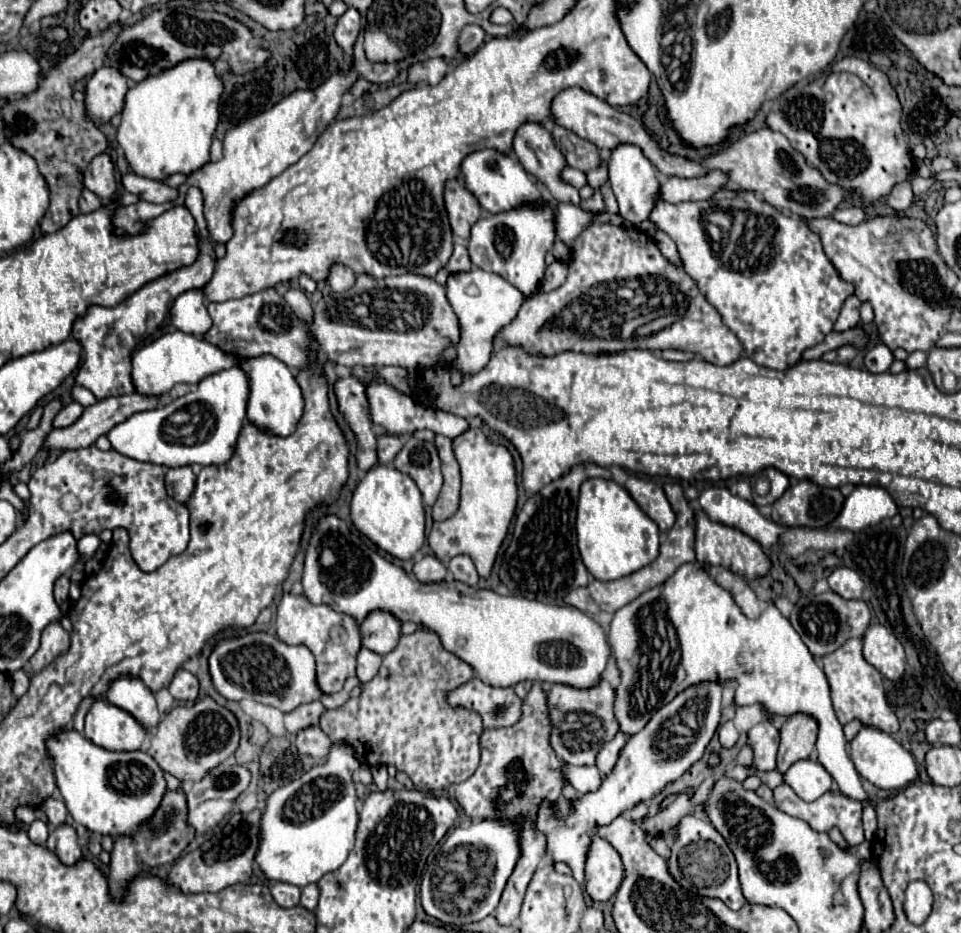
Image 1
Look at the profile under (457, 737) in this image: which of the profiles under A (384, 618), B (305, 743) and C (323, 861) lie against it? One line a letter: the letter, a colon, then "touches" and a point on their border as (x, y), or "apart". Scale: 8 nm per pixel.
A: touches (394, 647)
B: touches (326, 735)
C: touches (353, 751)

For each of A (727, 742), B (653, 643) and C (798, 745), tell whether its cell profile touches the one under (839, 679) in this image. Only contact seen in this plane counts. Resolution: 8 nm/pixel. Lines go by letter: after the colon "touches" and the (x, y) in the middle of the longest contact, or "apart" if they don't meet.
A: apart
B: touches (830, 693)
C: apart

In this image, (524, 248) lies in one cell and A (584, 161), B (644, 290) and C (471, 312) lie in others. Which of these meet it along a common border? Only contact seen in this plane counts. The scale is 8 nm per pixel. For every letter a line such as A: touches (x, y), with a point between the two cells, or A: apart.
A: apart
B: touches (533, 294)
C: touches (503, 277)

